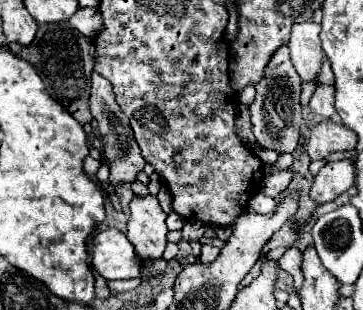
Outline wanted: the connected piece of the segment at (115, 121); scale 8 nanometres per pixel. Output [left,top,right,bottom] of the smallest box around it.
[90,72,144,184]

